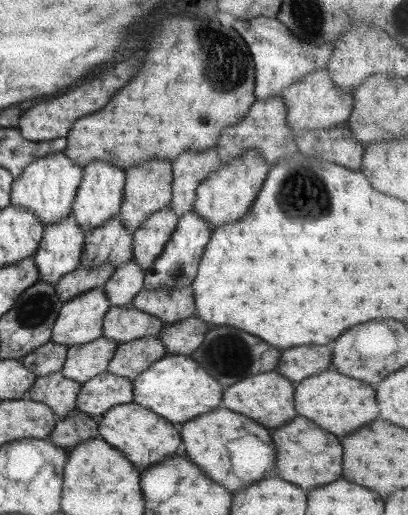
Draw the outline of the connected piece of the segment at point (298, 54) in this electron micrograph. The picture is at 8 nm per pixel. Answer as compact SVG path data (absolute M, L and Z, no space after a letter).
M260 16L245 20L235 19L232 28L245 41L254 62L253 95L255 95L255 100L269 99L273 95L280 94L295 81L303 79L303 76L326 68L327 61L331 57L331 44L323 43L315 46L303 43L288 33L277 19Z

